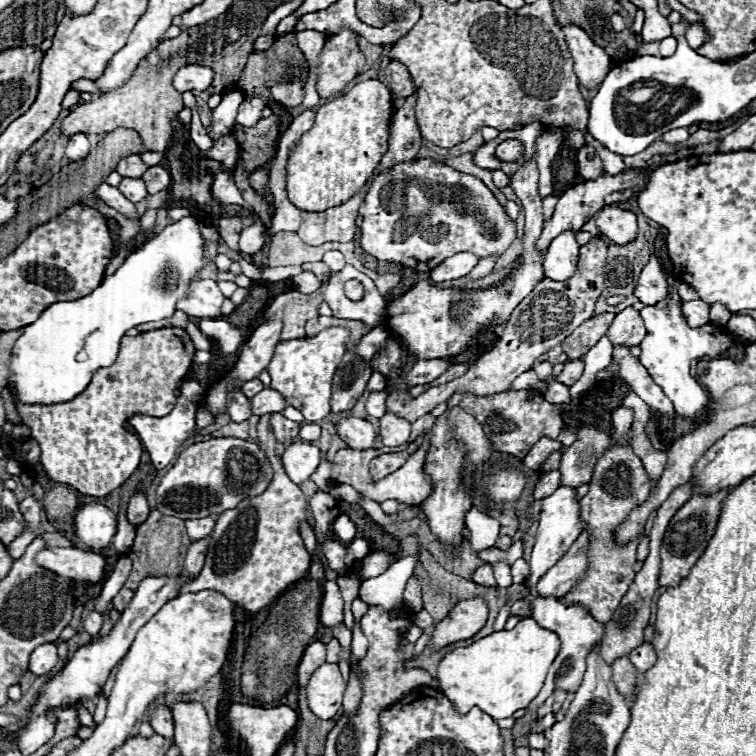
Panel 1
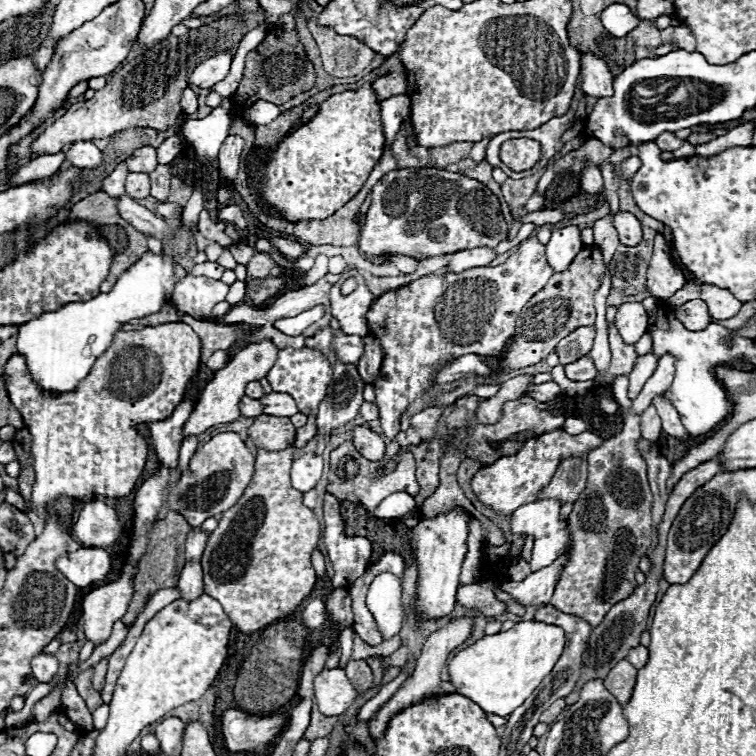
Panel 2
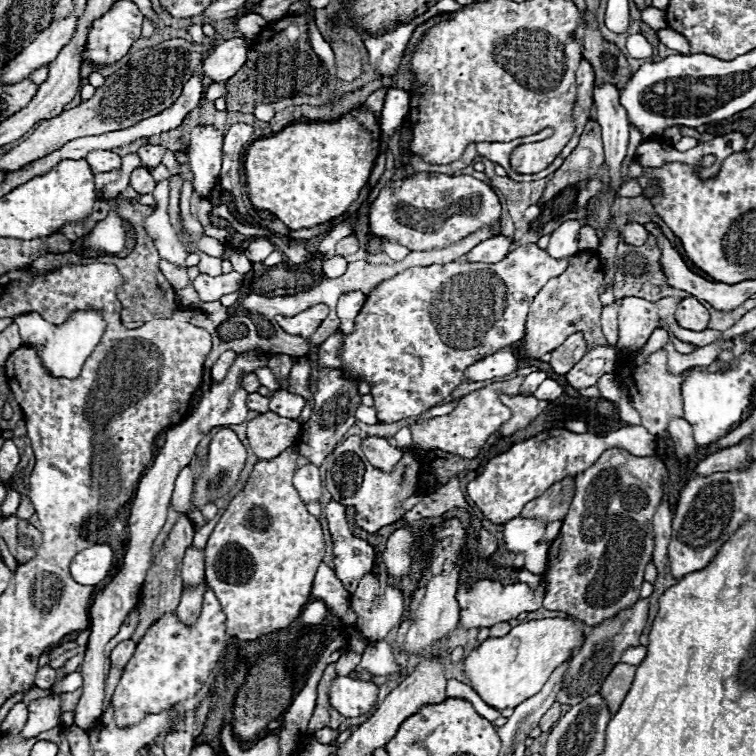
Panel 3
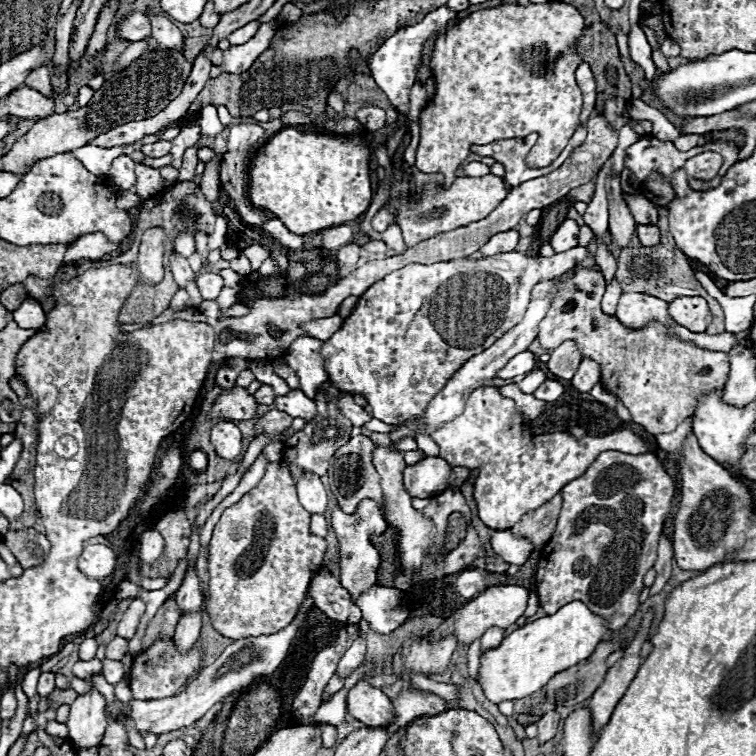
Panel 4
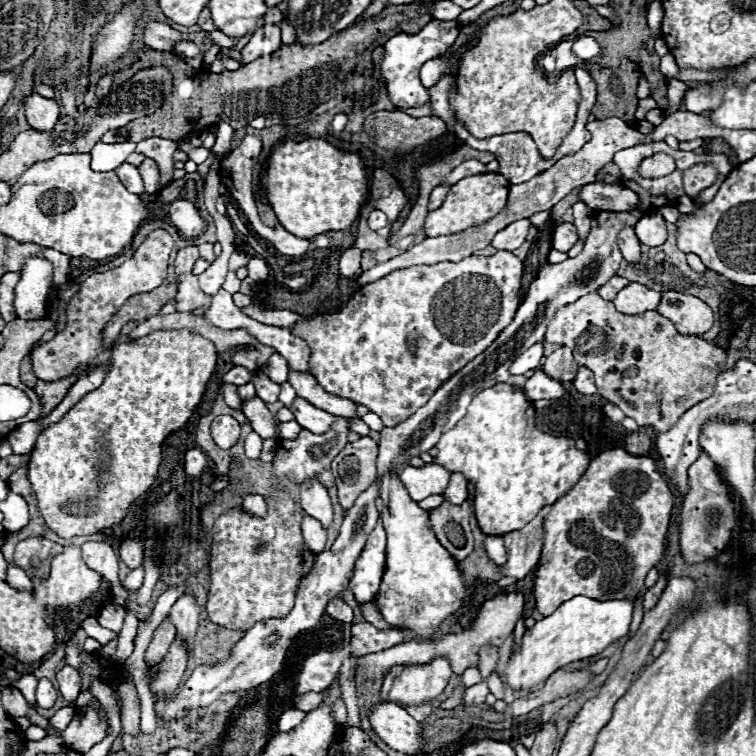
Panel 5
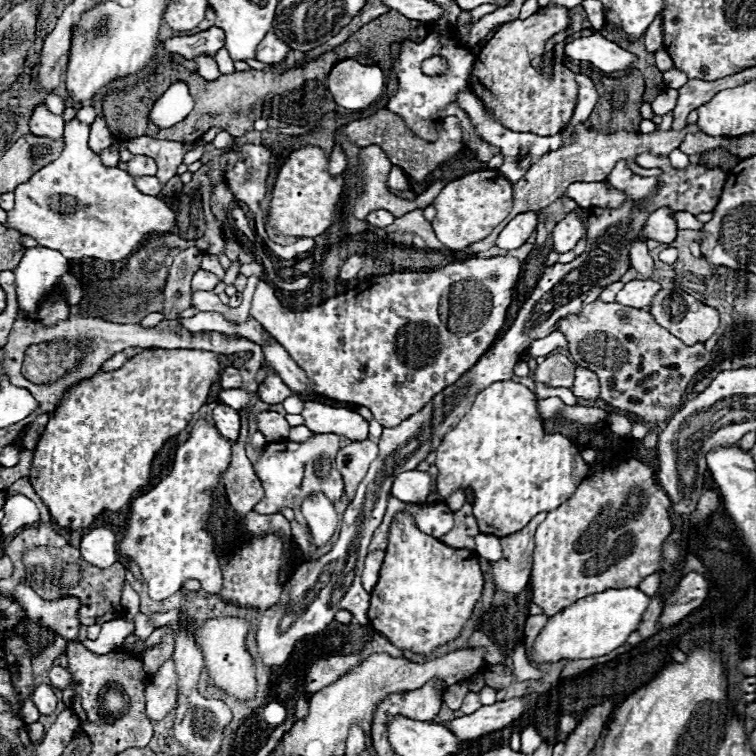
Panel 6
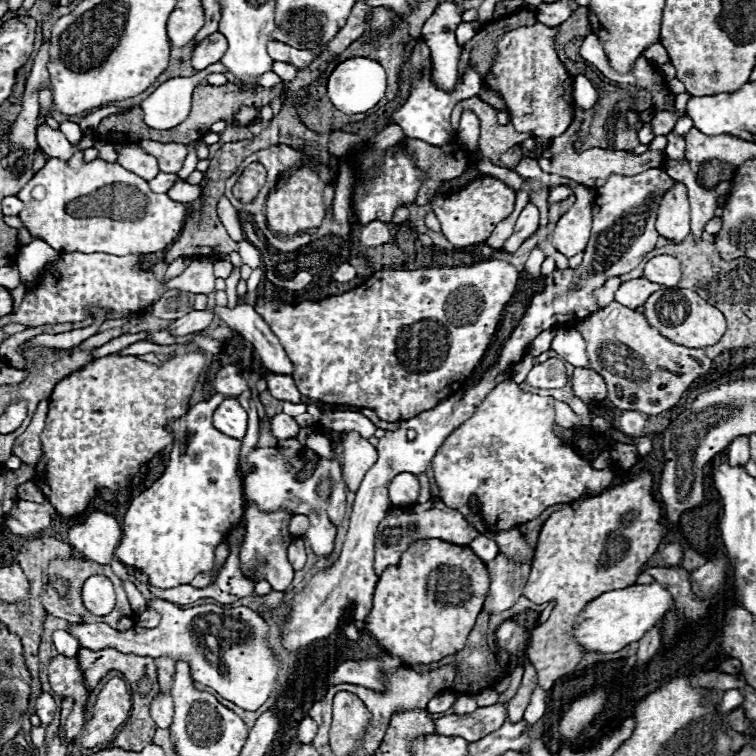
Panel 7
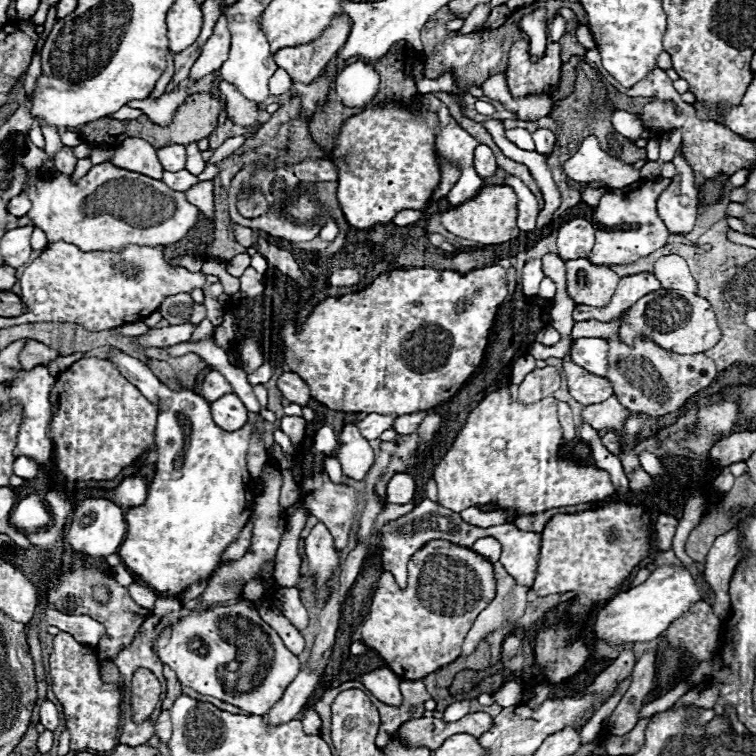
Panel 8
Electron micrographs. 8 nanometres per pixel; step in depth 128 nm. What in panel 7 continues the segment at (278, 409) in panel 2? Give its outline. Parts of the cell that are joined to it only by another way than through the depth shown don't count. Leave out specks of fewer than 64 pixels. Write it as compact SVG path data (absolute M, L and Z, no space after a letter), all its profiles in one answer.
M314 405L307 406L308 414L314 416L314 420L324 426L324 428L332 428L334 432L350 432L356 430L362 438L372 438L376 432L376 424L372 424L364 414L360 412L330 412L330 410L320 410Z

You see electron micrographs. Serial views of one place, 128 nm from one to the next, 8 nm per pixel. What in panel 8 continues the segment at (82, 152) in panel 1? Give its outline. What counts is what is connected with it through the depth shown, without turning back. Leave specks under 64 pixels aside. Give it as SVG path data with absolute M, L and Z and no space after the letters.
M180 170L180 172L164 172L162 182L166 182L172 190L186 192L186 190L190 190L194 184L198 184L200 180L198 180L194 174L186 172L186 170Z

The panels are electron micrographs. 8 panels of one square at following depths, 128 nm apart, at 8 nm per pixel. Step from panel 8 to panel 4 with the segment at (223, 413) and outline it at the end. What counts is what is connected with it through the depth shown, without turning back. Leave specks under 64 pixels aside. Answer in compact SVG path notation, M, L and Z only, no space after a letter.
M218 420L212 426L210 436L212 436L212 444L214 444L218 456L222 456L226 460L234 460L240 454L242 434L232 420Z

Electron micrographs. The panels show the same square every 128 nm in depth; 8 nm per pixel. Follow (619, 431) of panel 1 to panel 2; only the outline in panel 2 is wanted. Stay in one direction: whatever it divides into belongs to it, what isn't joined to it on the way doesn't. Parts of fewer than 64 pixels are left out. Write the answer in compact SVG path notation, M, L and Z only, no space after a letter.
M664 354L658 360L658 368L656 372L648 378L648 382L644 384L642 392L638 394L638 398L632 402L632 412L640 414L642 410L646 410L646 406L650 406L652 398L658 394L664 394L670 388L670 382L674 378L674 362L676 358L672 354Z

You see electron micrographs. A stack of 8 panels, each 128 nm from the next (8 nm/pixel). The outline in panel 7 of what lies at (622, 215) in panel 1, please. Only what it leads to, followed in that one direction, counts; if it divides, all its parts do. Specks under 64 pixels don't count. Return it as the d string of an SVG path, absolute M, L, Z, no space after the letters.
M674 182L674 186L662 196L656 230L660 232L660 236L674 242L682 242L690 234L688 190L682 182Z

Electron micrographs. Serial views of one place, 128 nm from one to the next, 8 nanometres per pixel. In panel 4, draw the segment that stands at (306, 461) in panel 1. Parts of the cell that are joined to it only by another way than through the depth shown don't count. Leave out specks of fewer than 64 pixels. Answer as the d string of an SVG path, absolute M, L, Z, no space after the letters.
M304 474L298 480L296 488L298 488L298 498L300 498L302 506L310 514L326 514L328 498L326 498L326 490L316 474Z

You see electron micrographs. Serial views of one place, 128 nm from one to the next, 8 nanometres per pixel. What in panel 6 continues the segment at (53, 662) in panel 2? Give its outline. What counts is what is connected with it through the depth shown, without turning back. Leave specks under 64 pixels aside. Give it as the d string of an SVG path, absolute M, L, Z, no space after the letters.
M46 684L36 686L36 690L32 694L32 700L34 700L34 704L36 704L36 708L40 710L42 716L48 716L56 710L56 696L54 696L52 688L46 686Z

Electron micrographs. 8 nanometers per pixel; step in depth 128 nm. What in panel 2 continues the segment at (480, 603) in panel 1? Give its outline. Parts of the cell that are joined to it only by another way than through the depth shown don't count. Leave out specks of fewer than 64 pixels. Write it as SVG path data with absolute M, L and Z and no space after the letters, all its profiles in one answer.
M464 616L464 618L460 618L460 620L452 620L448 626L440 628L438 632L434 632L434 634L426 640L426 644L424 644L424 648L422 648L422 654L420 654L420 658L416 660L416 668L414 668L412 676L408 676L408 680L394 692L394 696L378 710L378 714L368 722L368 732L370 732L370 736L372 736L374 740L378 740L378 738L382 738L382 736L386 734L388 722L390 722L396 714L400 714L402 710L410 708L412 704L422 702L422 700L428 698L428 696L442 694L442 690L440 690L440 682L442 682L440 674L442 674L442 668L444 668L444 664L446 664L446 660L448 660L448 654L450 654L456 646L460 646L460 644L470 636L472 624L474 624L474 622L472 622L470 616Z

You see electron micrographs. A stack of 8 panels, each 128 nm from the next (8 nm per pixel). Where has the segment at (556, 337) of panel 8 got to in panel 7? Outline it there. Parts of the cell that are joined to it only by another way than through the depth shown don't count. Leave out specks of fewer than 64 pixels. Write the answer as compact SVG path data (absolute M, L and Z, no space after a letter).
M552 330L540 332L540 334L534 338L534 342L530 344L528 354L534 356L534 358L538 358L542 352L548 352L548 350L550 350L550 342L552 342Z

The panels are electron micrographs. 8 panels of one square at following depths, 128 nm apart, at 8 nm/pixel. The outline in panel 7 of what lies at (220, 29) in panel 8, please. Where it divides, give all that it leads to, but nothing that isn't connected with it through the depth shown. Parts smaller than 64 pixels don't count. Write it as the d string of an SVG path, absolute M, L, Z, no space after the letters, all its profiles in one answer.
M216 32L216 34L210 34L210 38L202 40L194 50L192 50L192 66L196 70L204 70L216 62L222 60L224 52L228 50L228 42L226 38Z

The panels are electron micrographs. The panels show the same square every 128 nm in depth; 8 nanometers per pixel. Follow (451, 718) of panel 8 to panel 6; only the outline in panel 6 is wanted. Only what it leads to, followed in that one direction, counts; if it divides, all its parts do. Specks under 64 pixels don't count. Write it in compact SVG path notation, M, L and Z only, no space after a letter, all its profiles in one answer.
M468 692L466 694L466 698L464 698L464 702L462 702L462 712L464 714L472 714L472 712L476 712L478 708L480 708L482 704L480 704L480 696L476 694L476 692Z

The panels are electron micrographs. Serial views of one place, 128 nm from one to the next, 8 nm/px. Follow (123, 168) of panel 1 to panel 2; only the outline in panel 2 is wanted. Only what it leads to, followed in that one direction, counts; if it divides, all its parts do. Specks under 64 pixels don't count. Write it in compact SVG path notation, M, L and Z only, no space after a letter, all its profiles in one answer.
M142 146L126 162L128 162L128 170L130 172L152 172L158 166L156 148Z

